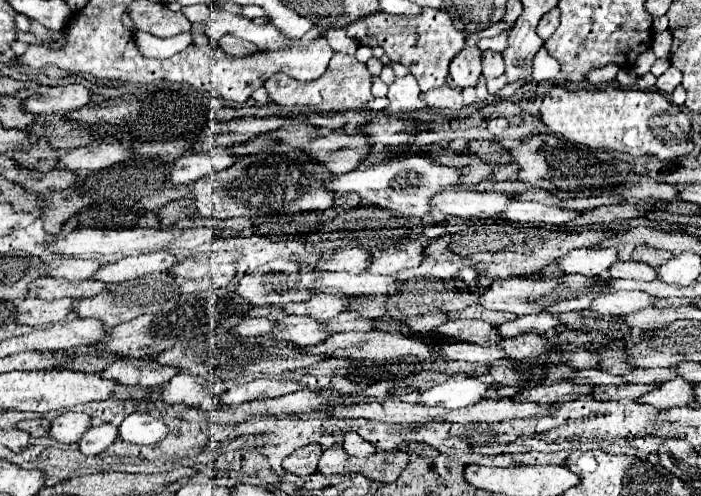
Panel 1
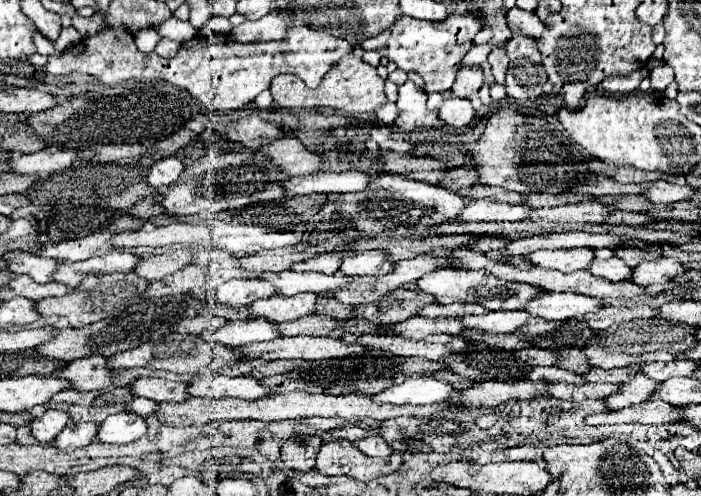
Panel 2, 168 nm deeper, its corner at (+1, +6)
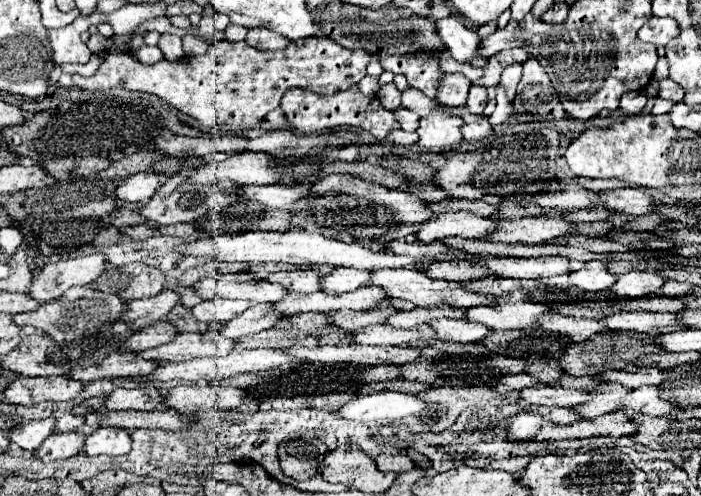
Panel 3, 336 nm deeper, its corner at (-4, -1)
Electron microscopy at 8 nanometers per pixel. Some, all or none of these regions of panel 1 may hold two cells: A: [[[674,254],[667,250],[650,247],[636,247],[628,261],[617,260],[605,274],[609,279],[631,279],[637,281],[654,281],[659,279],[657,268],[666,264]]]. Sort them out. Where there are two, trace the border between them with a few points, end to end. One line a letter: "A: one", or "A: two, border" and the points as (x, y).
A: two, border (631, 259), (649, 263), (656, 268)

